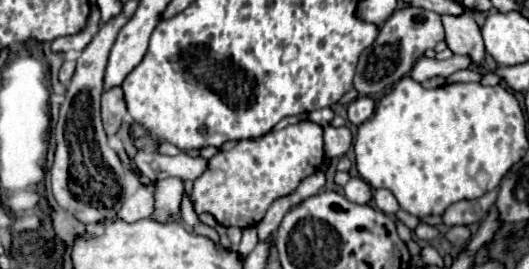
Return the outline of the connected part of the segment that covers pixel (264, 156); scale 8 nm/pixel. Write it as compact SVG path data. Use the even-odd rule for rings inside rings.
M308 119L268 133L258 141L240 141L236 147L214 155L208 171L194 181L194 211L198 215L212 213L224 227L252 227L264 217L272 201L294 191L302 179L318 171L322 161L322 127Z

